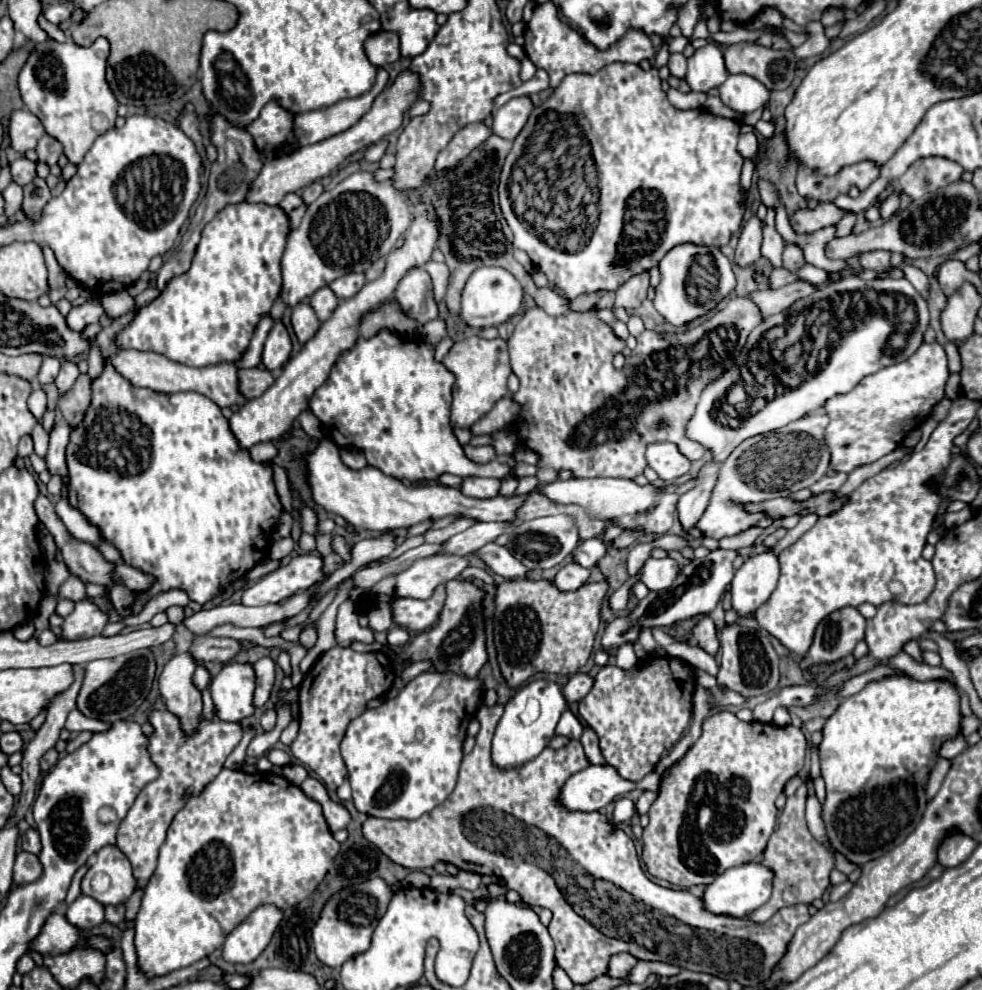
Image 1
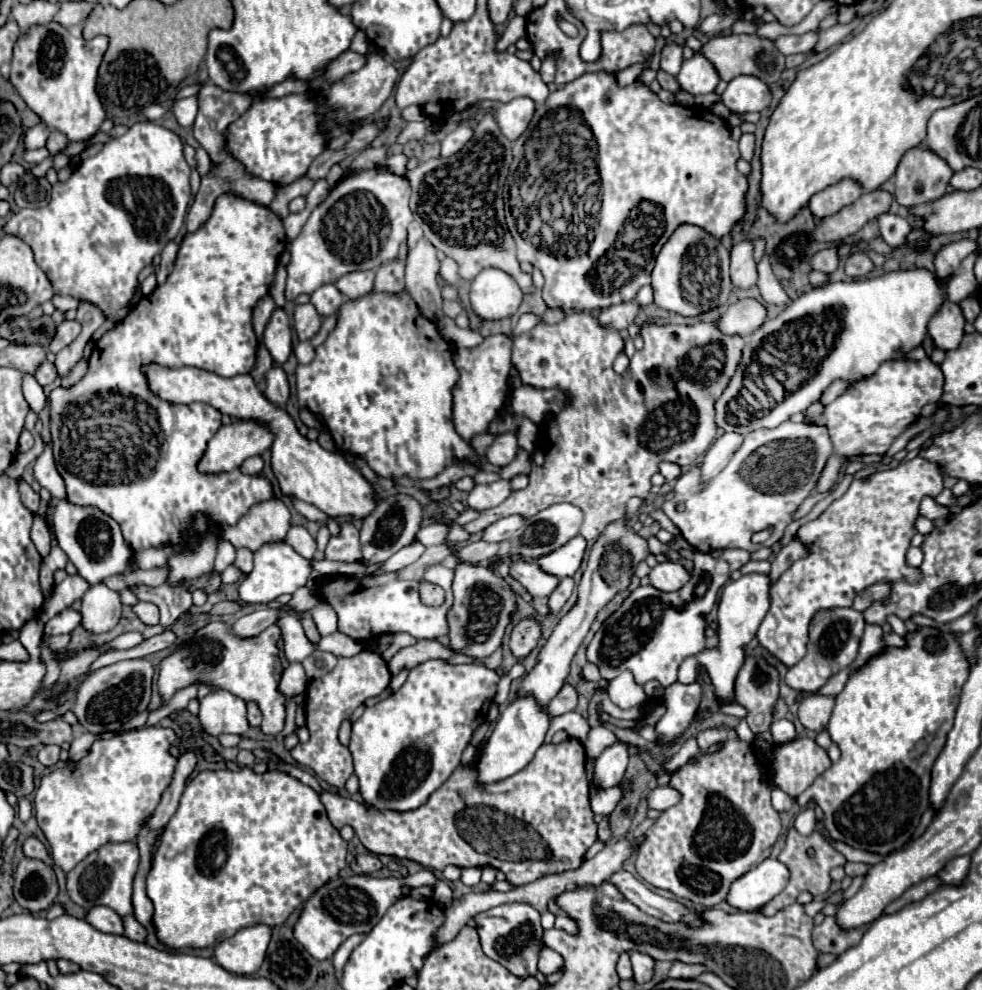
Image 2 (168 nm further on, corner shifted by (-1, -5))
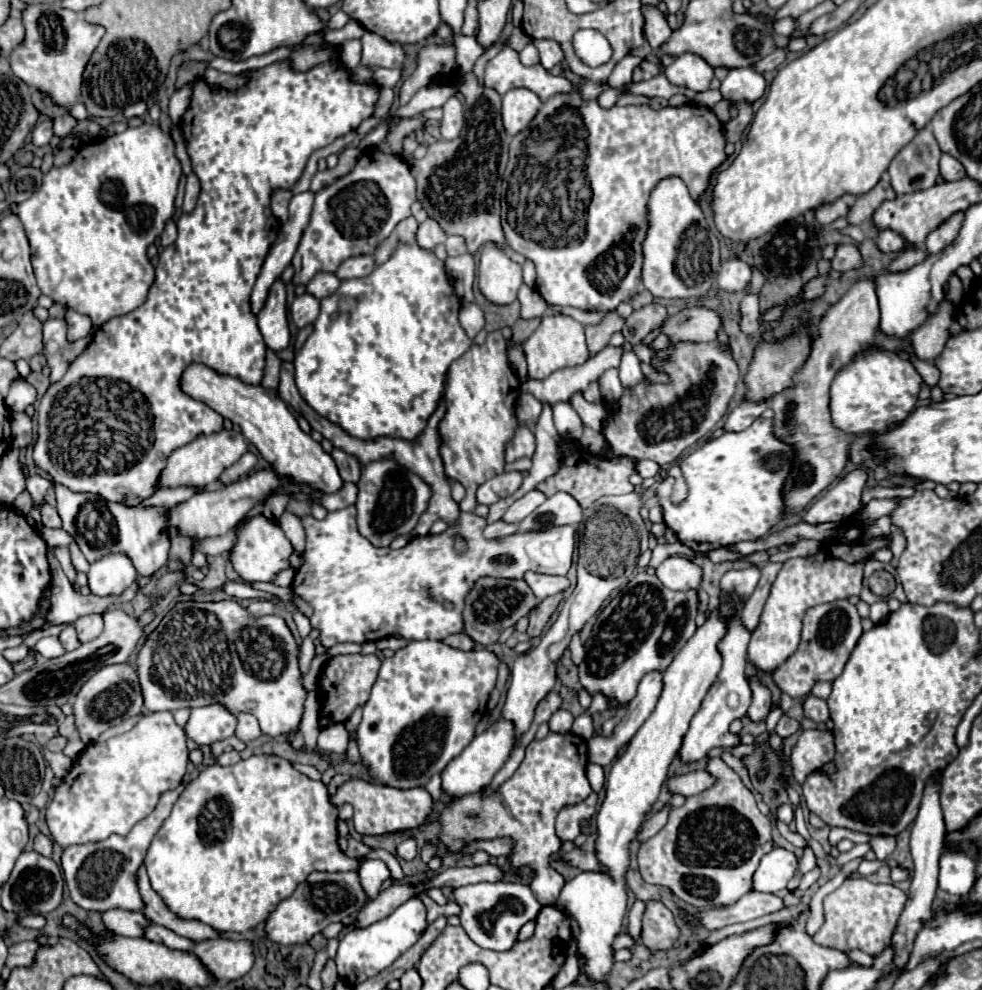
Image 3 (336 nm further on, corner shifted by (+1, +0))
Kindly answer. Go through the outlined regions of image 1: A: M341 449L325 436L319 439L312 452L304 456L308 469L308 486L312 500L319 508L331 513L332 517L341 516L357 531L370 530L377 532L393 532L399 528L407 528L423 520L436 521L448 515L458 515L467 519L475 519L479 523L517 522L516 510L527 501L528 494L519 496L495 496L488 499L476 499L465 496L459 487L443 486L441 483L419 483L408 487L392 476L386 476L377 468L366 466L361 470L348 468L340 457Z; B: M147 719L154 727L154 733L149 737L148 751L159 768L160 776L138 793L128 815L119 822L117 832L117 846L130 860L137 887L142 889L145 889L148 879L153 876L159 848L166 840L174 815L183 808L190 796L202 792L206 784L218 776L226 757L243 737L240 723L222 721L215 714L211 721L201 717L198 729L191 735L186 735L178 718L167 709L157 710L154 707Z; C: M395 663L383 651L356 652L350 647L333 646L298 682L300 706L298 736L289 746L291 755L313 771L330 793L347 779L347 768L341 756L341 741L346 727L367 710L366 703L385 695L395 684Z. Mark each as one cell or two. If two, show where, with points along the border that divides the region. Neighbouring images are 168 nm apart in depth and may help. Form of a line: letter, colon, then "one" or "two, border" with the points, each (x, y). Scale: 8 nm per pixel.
A: one
B: one
C: one

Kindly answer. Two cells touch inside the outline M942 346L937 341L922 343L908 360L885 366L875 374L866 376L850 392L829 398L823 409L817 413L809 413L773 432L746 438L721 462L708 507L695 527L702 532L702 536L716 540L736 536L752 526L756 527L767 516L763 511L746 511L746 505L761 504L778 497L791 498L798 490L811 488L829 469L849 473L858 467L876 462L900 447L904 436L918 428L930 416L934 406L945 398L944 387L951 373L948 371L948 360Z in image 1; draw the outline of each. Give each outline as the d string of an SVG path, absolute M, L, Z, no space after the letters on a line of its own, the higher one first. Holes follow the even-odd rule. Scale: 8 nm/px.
M937 341L922 343L908 360L881 368L850 392L833 396L824 403L822 411L829 419L825 441L830 449L831 469L849 473L876 462L900 447L904 436L930 416L934 406L945 398L944 387L951 374L942 346Z
M819 410L773 432L746 438L736 446L721 462L708 507L695 525L702 536L720 540L756 527L767 515L763 511L746 511L746 505L761 504L778 497L791 498L798 490L811 488L821 480L831 469L830 449L825 441L828 423L828 416Z

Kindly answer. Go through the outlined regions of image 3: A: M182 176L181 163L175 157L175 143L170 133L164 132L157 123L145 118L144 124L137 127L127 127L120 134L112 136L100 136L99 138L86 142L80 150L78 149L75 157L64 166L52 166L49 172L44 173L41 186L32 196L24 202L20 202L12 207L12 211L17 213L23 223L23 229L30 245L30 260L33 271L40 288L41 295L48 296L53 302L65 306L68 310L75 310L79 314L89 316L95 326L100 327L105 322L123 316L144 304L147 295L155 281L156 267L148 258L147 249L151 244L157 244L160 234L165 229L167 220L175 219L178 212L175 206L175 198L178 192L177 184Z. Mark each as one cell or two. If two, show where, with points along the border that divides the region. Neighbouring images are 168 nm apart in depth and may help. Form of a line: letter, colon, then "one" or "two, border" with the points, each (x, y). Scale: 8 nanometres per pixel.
A: one

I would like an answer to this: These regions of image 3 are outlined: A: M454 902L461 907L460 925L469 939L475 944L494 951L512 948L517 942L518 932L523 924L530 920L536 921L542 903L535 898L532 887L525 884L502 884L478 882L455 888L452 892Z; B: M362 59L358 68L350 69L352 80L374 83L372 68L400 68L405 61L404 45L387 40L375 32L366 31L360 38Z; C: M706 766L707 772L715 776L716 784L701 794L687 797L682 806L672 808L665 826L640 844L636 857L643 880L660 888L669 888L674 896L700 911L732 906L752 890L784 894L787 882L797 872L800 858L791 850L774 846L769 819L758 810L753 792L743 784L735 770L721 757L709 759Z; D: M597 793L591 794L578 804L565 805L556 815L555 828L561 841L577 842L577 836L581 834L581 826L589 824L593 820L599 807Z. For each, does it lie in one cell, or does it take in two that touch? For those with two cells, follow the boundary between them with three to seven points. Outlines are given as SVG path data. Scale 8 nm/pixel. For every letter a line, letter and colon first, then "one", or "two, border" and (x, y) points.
A: one
B: one
C: two, border (774, 847), (759, 861), (752, 875), (753, 889)
D: one

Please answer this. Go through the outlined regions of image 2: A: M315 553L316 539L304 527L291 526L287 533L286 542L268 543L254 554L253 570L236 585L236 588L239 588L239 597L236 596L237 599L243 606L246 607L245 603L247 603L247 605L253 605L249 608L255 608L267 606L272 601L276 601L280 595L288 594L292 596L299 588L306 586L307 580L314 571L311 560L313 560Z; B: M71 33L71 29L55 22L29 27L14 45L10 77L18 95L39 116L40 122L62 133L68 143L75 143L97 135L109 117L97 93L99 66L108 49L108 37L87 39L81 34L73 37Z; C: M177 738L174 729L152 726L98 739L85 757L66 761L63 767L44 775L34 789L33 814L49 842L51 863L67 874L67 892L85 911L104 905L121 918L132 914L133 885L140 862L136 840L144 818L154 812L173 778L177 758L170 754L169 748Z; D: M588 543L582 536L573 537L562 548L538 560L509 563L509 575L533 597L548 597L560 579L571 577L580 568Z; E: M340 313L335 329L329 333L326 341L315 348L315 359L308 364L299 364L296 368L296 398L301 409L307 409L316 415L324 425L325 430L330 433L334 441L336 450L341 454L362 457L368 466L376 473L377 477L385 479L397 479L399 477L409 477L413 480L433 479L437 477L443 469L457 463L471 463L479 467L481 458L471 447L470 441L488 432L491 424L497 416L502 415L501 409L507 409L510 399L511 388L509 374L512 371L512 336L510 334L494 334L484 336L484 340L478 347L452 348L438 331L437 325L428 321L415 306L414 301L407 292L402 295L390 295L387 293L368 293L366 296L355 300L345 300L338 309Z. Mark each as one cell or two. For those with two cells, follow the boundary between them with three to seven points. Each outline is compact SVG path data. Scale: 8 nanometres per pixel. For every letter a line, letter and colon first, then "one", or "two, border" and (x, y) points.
A: two, border (285, 542), (298, 552), (310, 560)
B: one
C: two, border (135, 842), (124, 841), (103, 844), (85, 856), (67, 874)
D: two, border (532, 561), (546, 571), (559, 580)
E: two, border (453, 349), (451, 356), (459, 378), (452, 389), (452, 424), (454, 430), (469, 442)

